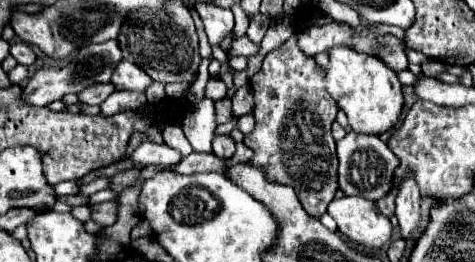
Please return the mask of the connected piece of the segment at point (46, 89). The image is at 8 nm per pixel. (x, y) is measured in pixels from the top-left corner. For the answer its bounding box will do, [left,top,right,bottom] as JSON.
[21,39,123,107]

